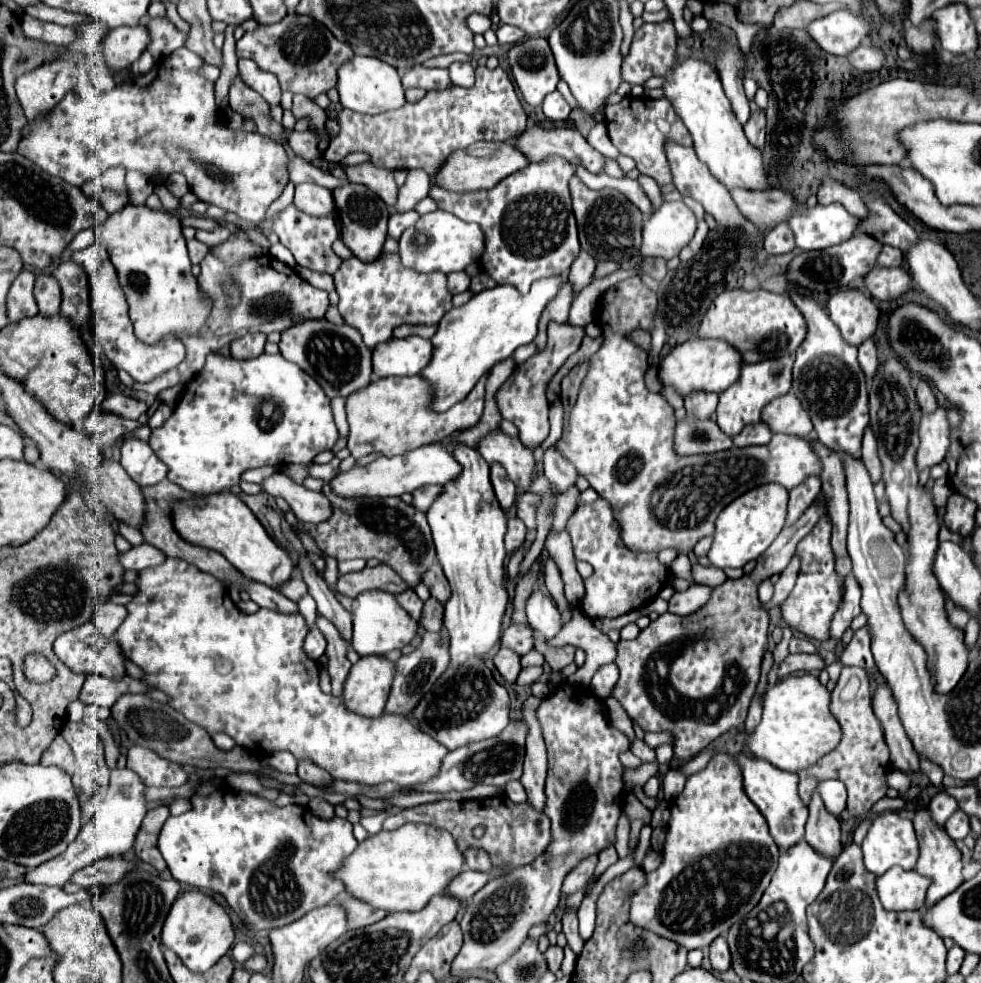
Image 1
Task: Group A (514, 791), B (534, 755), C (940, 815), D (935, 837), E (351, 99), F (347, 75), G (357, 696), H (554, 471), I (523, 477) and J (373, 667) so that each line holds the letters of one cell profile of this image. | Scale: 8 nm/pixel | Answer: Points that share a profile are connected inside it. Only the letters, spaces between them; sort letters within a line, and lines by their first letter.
A
B
C
D
E F
G J
H
I

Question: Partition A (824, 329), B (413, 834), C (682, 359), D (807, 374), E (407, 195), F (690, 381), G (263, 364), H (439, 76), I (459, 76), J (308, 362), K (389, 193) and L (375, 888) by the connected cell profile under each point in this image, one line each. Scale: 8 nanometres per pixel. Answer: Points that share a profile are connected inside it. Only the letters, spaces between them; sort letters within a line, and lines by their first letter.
A D
B L
C F
E
G
H
I
J
K

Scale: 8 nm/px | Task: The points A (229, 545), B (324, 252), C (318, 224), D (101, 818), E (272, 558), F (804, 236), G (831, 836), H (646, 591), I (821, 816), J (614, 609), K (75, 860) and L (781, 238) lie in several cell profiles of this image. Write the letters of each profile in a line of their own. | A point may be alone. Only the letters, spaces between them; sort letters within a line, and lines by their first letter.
A E
B C
D K
F
G I
H J
L

